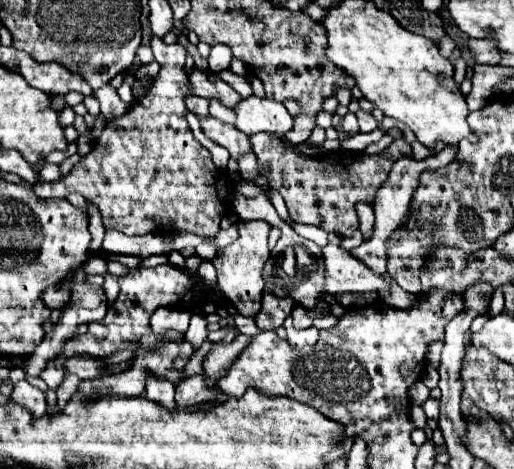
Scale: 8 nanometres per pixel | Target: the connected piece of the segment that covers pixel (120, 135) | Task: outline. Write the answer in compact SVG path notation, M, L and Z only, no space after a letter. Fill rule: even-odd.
M151 34L151 50L161 70L153 82L153 88L137 100L125 116L109 120L103 134L93 142L93 150L81 158L73 170L59 178L57 182L41 182L33 186L39 198L67 198L69 194L81 194L95 208L99 208L105 230L119 230L123 234L147 234L159 230L193 232L199 236L215 236L219 232L219 222L229 214L229 200L233 198L233 184L229 184L227 172L219 170L207 148L203 148L189 124L187 124L187 104L185 98L191 96L191 84L183 72L185 48L181 44L163 44L159 36Z

